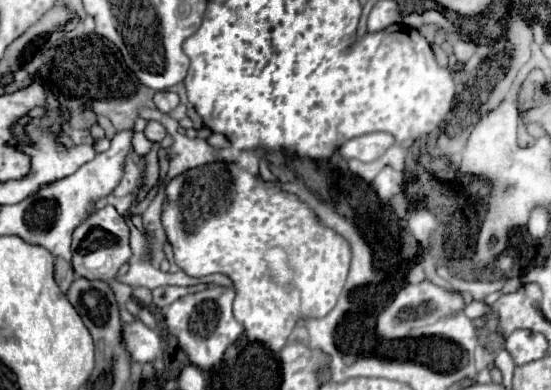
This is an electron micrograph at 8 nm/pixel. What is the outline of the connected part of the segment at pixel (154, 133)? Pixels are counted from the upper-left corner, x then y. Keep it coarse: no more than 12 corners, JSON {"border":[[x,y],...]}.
{"border":[[149,122],[145,136],[151,142],[161,142],[167,136],[159,122]]}

